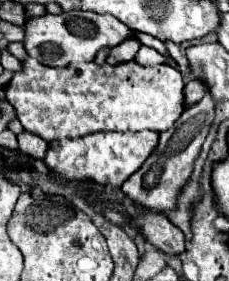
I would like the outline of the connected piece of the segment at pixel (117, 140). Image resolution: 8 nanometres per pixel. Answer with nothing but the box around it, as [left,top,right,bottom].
[44,131,156,187]

